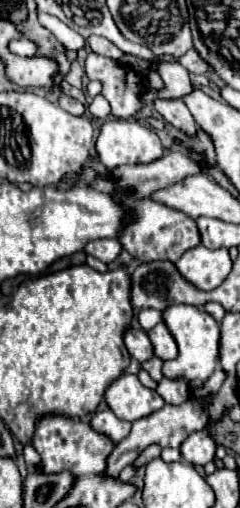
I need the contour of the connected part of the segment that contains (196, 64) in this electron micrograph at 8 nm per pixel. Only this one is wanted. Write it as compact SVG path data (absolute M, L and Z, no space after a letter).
M189 50L189 52L185 52L185 54L179 56L179 58L175 58L175 56L159 56L157 60L159 60L159 62L177 62L177 64L185 66L191 74L205 74L205 72L211 72L209 66L205 66L205 62L201 62L197 50Z

